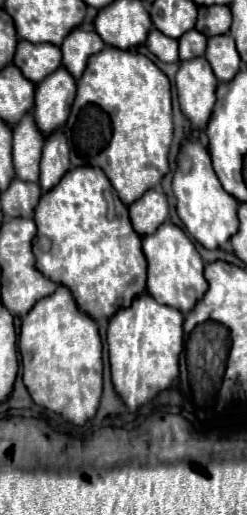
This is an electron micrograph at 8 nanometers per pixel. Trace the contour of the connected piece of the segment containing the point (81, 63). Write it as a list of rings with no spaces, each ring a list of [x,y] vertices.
[[[83,28],[73,30],[65,42],[61,44],[61,52],[63,52],[63,68],[75,78],[79,80],[85,72],[85,64],[89,62],[89,56],[101,52],[101,48],[105,48],[105,42],[101,40],[101,36],[97,32],[87,32]]]

